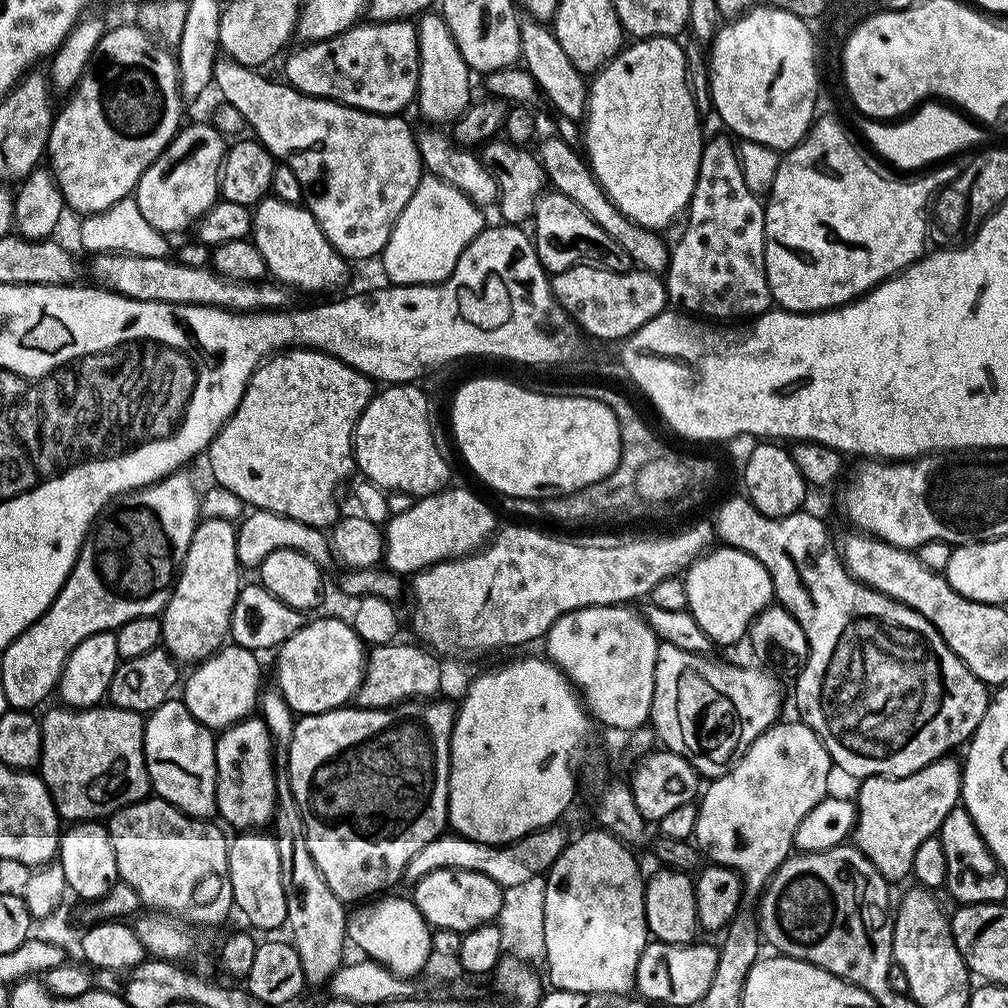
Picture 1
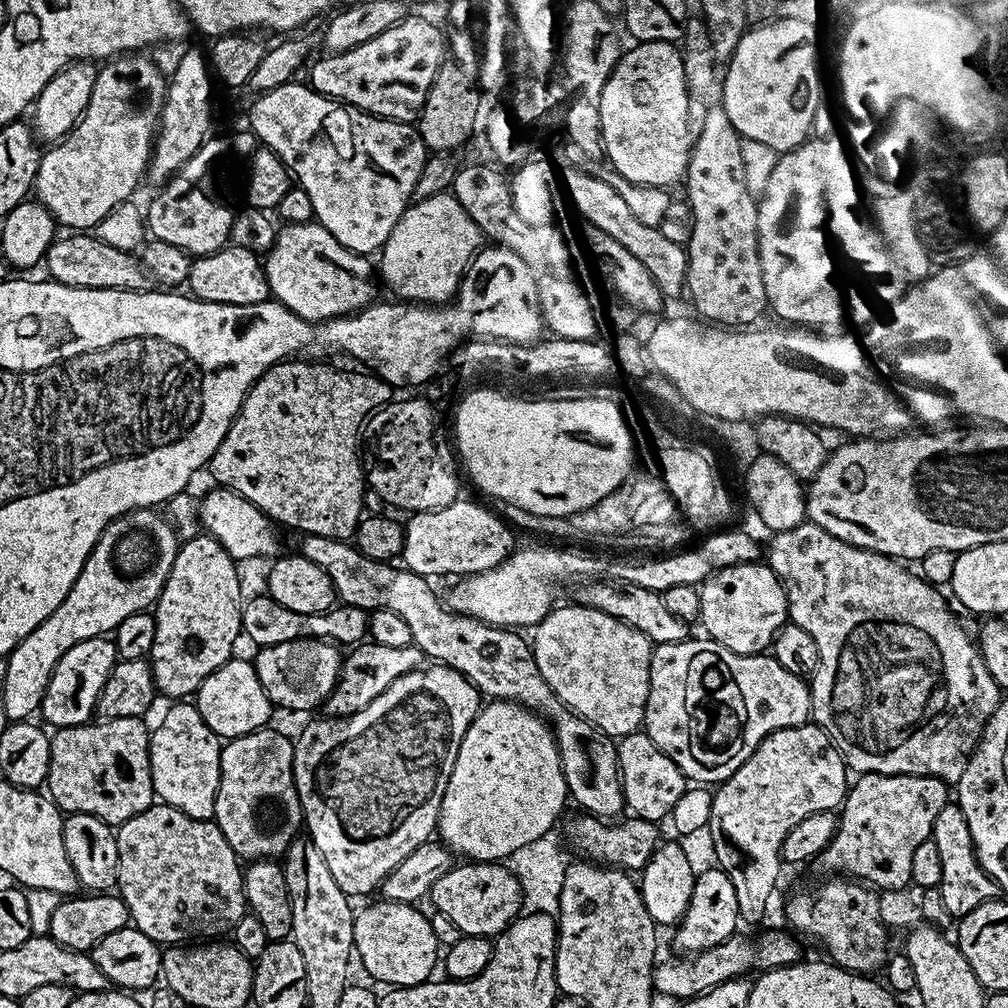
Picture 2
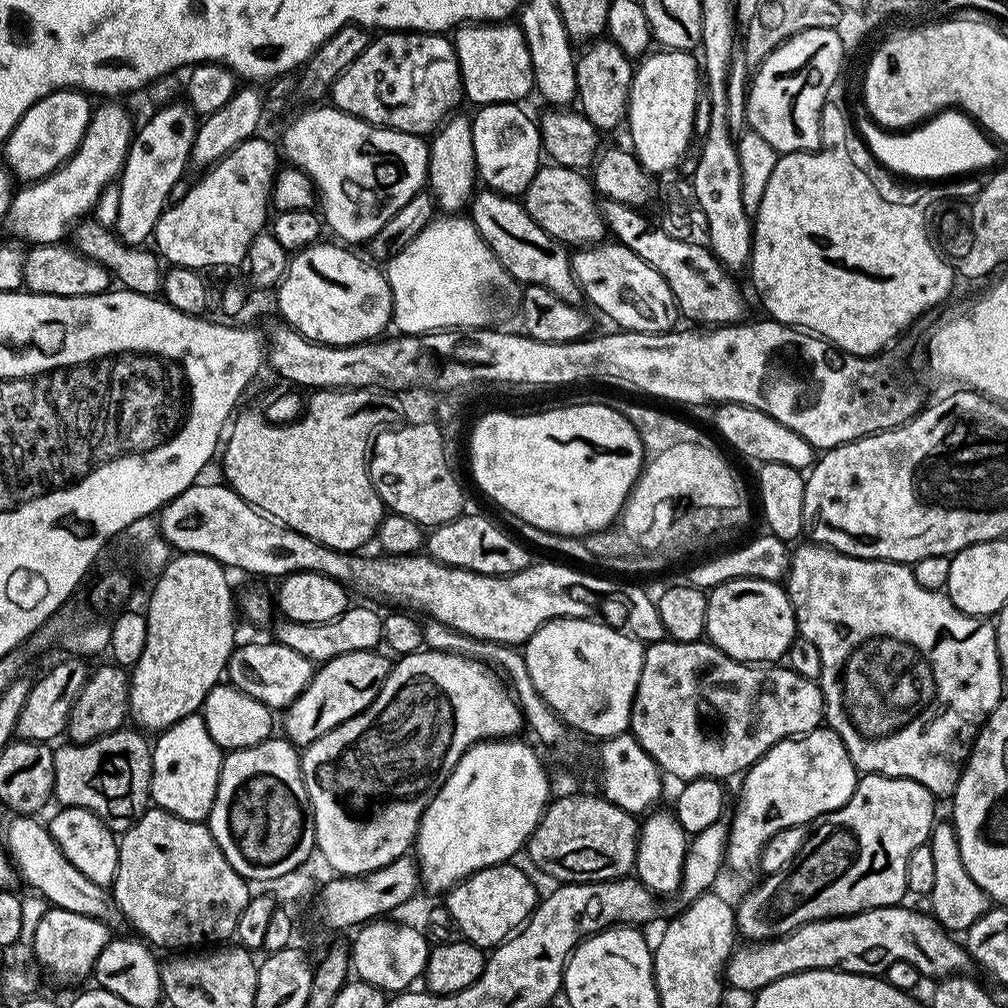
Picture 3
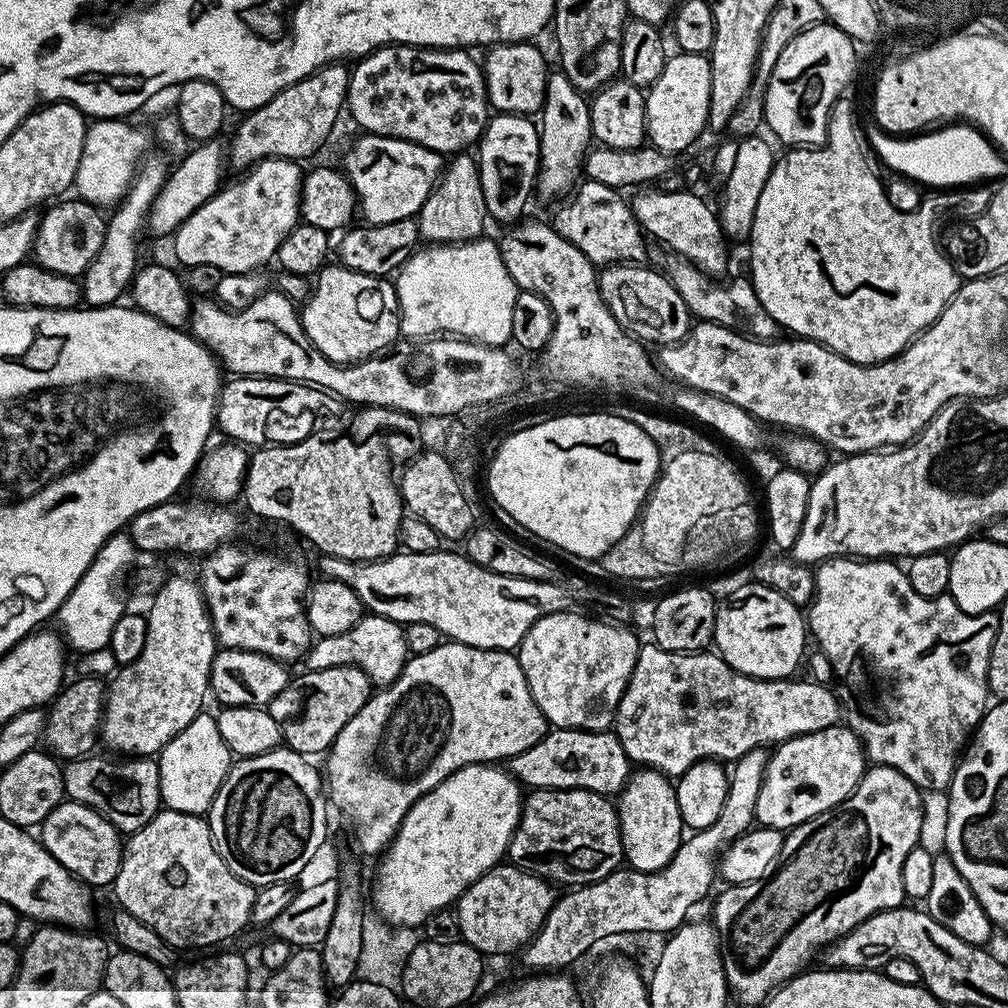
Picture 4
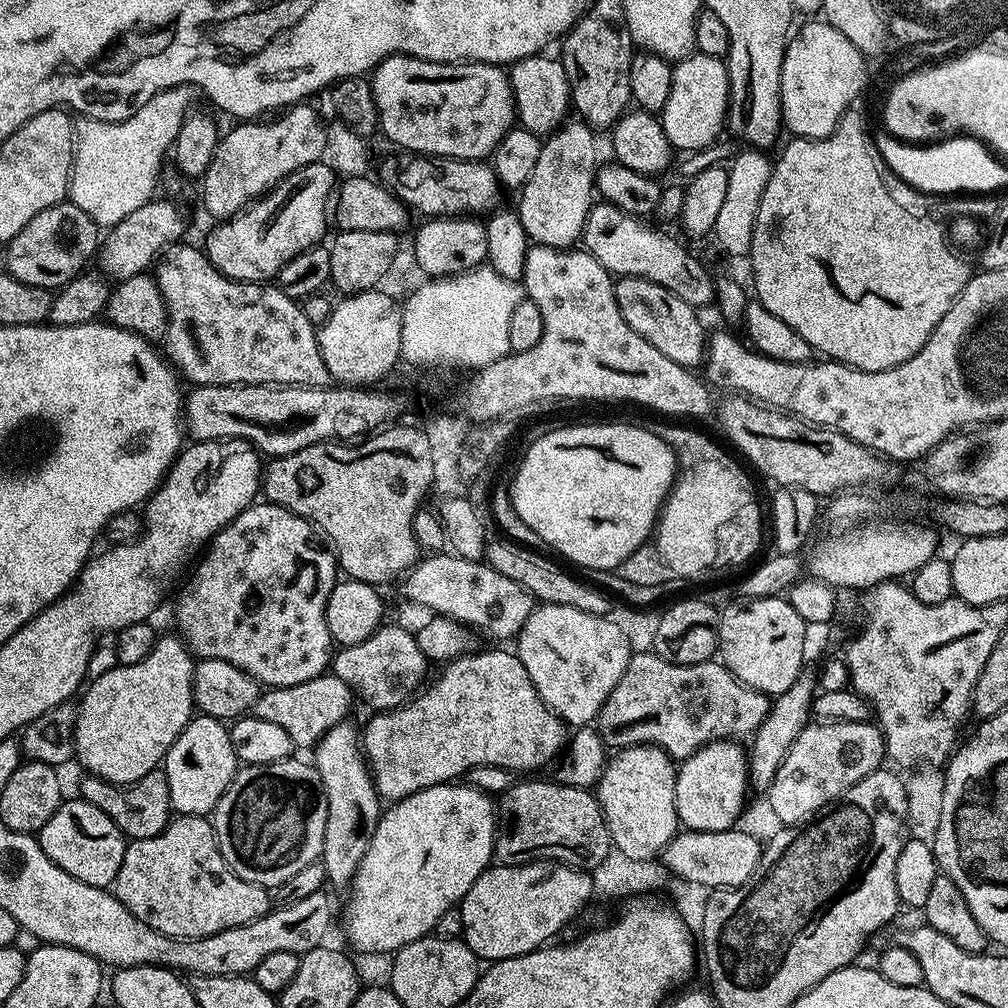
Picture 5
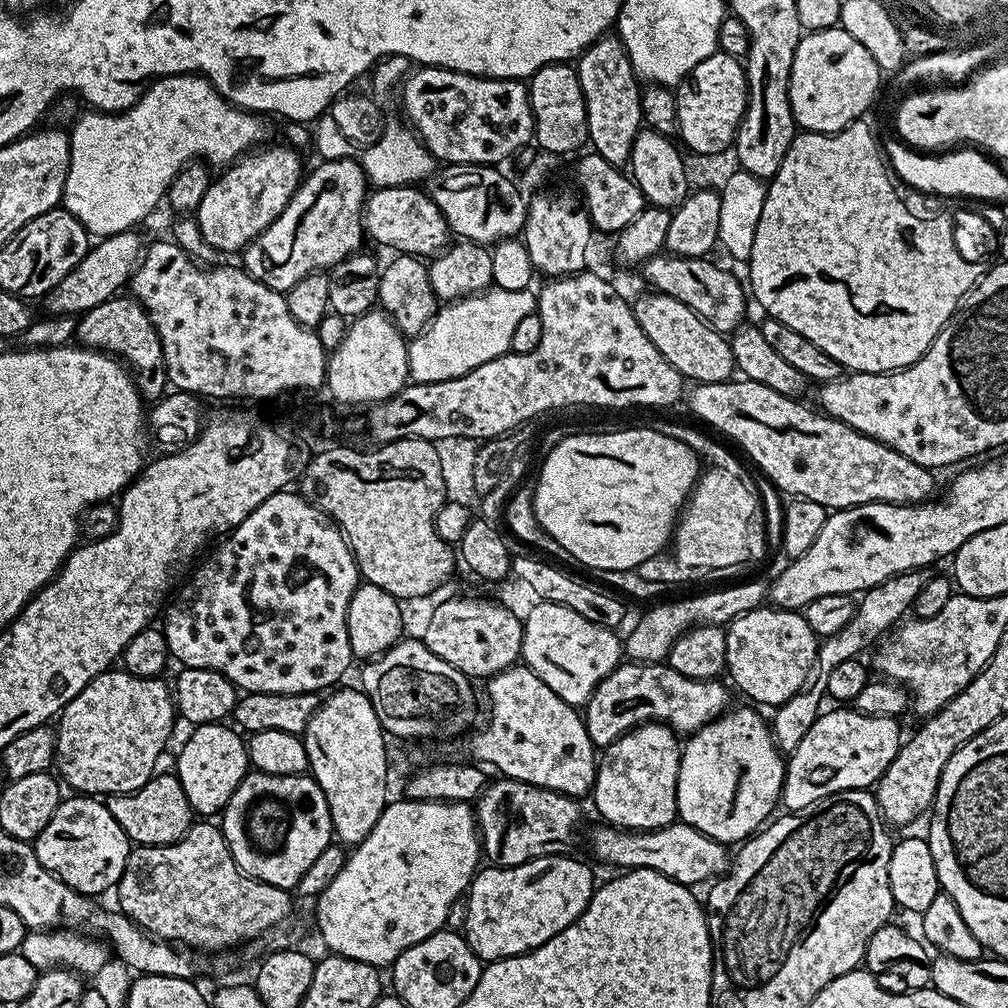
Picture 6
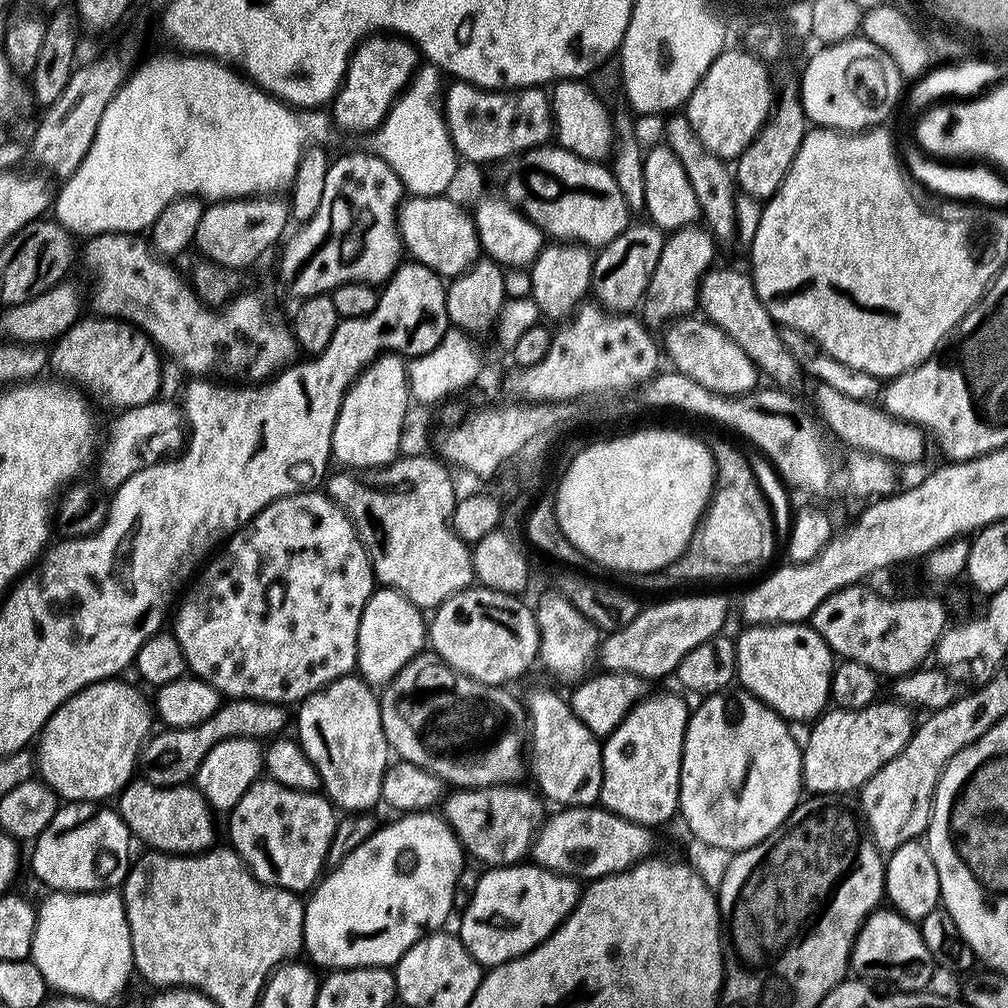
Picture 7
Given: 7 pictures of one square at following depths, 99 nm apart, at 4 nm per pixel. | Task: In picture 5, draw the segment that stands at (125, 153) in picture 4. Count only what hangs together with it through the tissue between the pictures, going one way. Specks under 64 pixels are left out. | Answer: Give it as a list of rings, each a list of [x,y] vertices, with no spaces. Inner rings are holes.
[[[188,86],[167,88],[159,92],[142,110],[135,112],[130,118],[109,122],[107,120],[90,120],[80,118],[74,124],[74,155],[72,157],[72,175],[70,177],[70,200],[86,210],[90,218],[101,226],[111,226],[122,222],[126,214],[134,214],[138,206],[147,204],[157,191],[161,169],[166,163],[166,157],[178,138],[178,130],[188,115],[192,104],[193,89]]]

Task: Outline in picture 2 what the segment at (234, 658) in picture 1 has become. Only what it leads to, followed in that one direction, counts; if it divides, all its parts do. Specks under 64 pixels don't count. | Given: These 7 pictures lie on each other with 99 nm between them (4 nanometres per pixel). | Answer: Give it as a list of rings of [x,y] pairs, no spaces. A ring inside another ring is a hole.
[[[239,667],[223,668],[210,678],[198,697],[198,711],[206,730],[221,745],[237,744],[251,736],[261,735],[268,724],[270,709],[268,703],[258,694],[248,673]]]

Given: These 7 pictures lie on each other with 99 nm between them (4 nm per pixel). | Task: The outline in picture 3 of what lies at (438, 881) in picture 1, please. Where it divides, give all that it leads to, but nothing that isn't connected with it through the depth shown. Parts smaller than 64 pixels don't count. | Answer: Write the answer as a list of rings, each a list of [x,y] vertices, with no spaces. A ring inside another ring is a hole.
[[[513,862],[495,864],[489,868],[478,870],[472,876],[467,876],[460,883],[449,888],[446,893],[446,907],[456,923],[457,933],[470,944],[477,944],[479,948],[491,950],[497,944],[503,944],[509,936],[528,923],[528,917],[536,909],[538,895],[534,882],[530,880],[526,873],[518,868]]]

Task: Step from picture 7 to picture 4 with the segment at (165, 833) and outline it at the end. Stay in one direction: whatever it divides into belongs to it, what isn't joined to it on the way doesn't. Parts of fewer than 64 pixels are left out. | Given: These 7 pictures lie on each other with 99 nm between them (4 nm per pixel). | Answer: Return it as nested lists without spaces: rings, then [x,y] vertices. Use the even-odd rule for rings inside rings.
[[[93,754],[71,761],[64,768],[64,795],[105,816],[121,834],[137,832],[161,811],[160,766],[152,758],[113,758]]]

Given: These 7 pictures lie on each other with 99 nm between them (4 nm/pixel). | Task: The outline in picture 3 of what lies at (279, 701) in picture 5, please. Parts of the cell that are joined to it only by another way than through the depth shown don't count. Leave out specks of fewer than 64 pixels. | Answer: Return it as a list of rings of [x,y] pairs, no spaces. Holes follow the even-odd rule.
[[[380,650],[354,651],[333,660],[323,661],[313,671],[312,680],[306,690],[302,690],[298,698],[294,698],[289,708],[283,709],[283,735],[297,746],[307,746],[322,738],[322,734],[342,726],[342,722],[366,710],[370,702],[378,698],[386,678],[392,673],[393,661],[387,660],[382,653]]]

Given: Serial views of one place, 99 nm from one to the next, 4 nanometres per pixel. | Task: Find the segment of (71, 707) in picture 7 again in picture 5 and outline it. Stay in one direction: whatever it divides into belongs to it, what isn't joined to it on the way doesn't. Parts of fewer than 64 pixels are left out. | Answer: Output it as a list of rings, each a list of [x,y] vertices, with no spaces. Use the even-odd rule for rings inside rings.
[[[161,635],[156,644],[137,664],[117,663],[116,668],[104,672],[92,685],[87,685],[83,693],[84,701],[79,701],[76,714],[75,759],[85,773],[102,778],[117,786],[127,786],[146,778],[146,774],[157,771],[161,767],[164,756],[170,746],[182,734],[194,715],[192,702],[192,669],[194,657],[188,651],[188,645],[179,635]]]

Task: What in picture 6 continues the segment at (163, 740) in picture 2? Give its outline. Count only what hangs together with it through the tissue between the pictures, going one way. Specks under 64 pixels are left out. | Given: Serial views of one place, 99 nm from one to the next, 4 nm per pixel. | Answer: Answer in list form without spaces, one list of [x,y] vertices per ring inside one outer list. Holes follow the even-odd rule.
[[[224,722],[195,725],[176,756],[174,775],[180,779],[193,813],[200,815],[201,812],[204,818],[212,818],[215,812],[216,815],[223,813],[230,802],[230,794],[238,790],[242,778],[250,771],[245,737],[235,727],[228,726]]]

